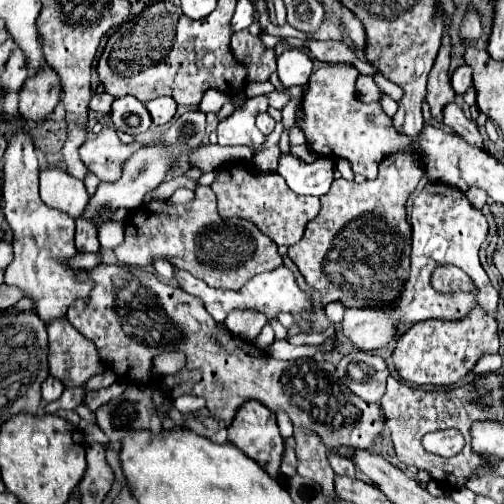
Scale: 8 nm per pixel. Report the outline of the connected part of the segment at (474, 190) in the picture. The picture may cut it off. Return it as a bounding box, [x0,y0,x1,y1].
[465,187,489,209]

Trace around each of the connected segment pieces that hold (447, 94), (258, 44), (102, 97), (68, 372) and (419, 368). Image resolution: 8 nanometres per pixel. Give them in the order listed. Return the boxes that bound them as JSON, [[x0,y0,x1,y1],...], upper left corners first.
[[427,31,455,123],[231,31,277,81],[89,93,113,113],[47,319,103,387],[393,307,499,387]]

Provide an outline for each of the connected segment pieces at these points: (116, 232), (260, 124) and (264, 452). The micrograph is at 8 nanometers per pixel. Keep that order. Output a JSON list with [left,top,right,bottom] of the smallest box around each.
[[99,221,125,249],[256,112,275,135],[229,401,283,477]]

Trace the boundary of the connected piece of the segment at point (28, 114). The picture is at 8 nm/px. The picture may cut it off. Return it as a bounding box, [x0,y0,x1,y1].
[19,65,59,121]

